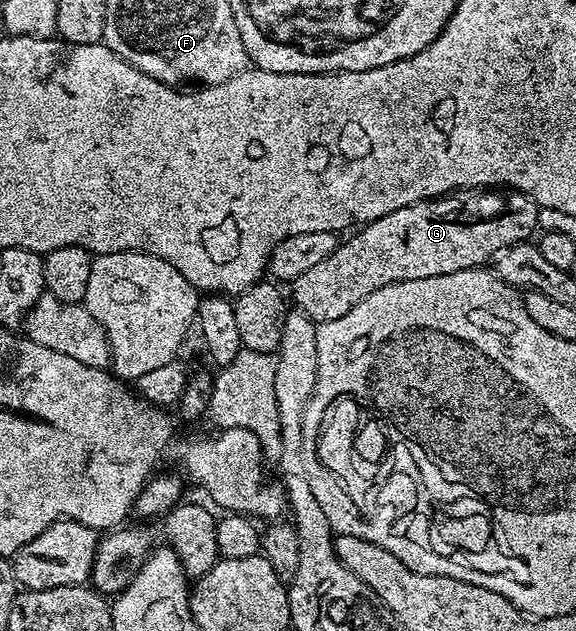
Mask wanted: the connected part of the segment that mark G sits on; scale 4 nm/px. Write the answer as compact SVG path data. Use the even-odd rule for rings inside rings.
M455 191L449 195L435 197L428 201L417 201L408 207L400 207L396 211L392 211L388 215L384 215L375 221L369 221L366 225L361 226L357 230L358 233L351 241L343 240L336 247L336 251L332 251L332 255L328 255L328 259L316 263L316 267L312 267L309 271L304 271L304 275L300 275L292 282L294 289L294 301L297 312L308 315L315 323L331 321L332 319L340 319L340 315L348 315L348 311L352 311L352 307L356 307L356 303L360 303L368 295L372 295L372 291L376 291L385 285L392 283L404 283L408 279L428 279L436 275L452 275L456 271L464 271L465 269L476 269L485 266L487 263L493 262L503 251L511 249L513 245L520 245L529 242L535 236L538 229L538 210L539 206L535 205L529 197L521 195L506 195L510 197L501 197L498 191Z

